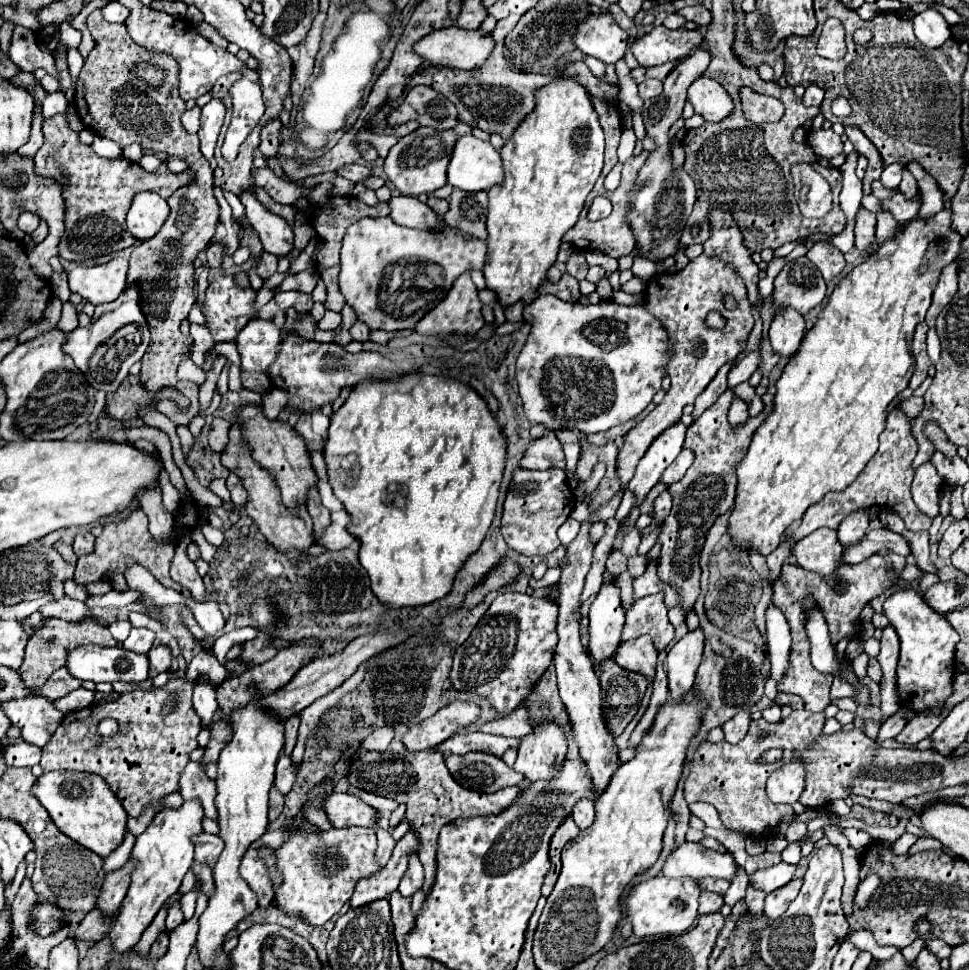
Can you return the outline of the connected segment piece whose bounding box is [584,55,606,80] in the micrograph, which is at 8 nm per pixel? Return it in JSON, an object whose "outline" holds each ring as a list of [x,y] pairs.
{"outline":[[[587,55],[587,58],[585,58],[584,63],[589,67],[595,77],[600,80],[603,80],[606,69],[606,64],[604,62],[601,62],[600,60],[597,60],[592,56]]]}

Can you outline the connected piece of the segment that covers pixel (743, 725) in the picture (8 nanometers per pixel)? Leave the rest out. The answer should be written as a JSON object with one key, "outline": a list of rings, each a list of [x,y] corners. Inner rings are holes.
{"outline":[[[737,712],[731,720],[727,720],[727,724],[723,724],[723,732],[725,732],[725,740],[731,744],[737,744],[739,740],[743,740],[743,736],[747,734],[749,728],[749,712]]]}

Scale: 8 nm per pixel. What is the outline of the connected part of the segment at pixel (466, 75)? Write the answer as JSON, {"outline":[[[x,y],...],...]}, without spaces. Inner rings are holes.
{"outline":[[[509,16],[509,18],[497,22],[497,28],[493,32],[497,46],[483,68],[469,70],[469,72],[453,70],[455,74],[447,74],[447,76],[437,74],[437,78],[431,72],[423,72],[423,76],[417,76],[417,84],[427,84],[427,86],[435,88],[437,92],[447,96],[457,106],[459,122],[465,122],[471,128],[477,126],[481,130],[487,130],[489,134],[499,134],[505,140],[511,138],[511,132],[515,132],[519,120],[523,120],[523,116],[527,116],[527,112],[531,112],[531,108],[535,108],[535,90],[543,88],[555,80],[555,76],[527,74],[527,72],[511,70],[509,64],[505,62],[503,40],[515,28],[517,22],[519,22],[519,16]]]}

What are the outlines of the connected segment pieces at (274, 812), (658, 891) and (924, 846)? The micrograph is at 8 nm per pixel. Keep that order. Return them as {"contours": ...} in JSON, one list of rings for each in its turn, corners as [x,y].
{"contours":[[[[273,786],[269,792],[269,822],[275,822],[283,810],[283,800],[285,796]]],[[[657,876],[647,882],[637,884],[627,898],[627,916],[633,920],[633,932],[637,936],[653,934],[683,934],[691,928],[697,918],[697,900],[699,886],[691,878],[665,878]]],[[[921,838],[917,840],[917,844],[909,850],[909,854],[915,854],[915,852],[921,852],[921,850],[939,850],[943,845],[938,840],[931,840],[931,838]]]]}

